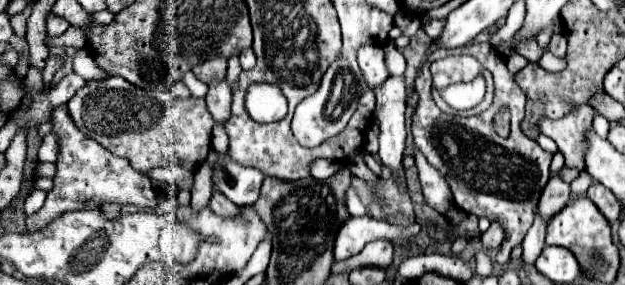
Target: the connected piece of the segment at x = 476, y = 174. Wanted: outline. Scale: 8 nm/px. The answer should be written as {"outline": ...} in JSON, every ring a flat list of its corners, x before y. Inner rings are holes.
{"outline":[[490,43,466,45,462,53,474,55,488,71,492,71,494,87,496,87,494,103,490,105,488,111,476,117,458,117,458,115,454,117,454,115,442,113,430,95,432,79,428,71,432,61,444,57,444,51,438,49,428,57,428,61,420,67,414,79,418,105,412,115,412,137,414,137,416,147,428,159,428,163,434,165,446,177,454,203,460,209,464,209,466,213,476,213,478,217,488,217,490,221,500,221,506,233,506,241,502,243,502,249,496,255,496,261,504,265,510,259,512,247,522,243,526,231,532,227,534,207,538,203,538,197,544,185,550,179,552,153,544,151,536,141,532,141,530,137,522,133,520,123,524,119,526,93,514,81,514,75,508,71,504,57],[502,105,508,105,512,113,512,131,508,139,502,139,492,131,492,117]]}

